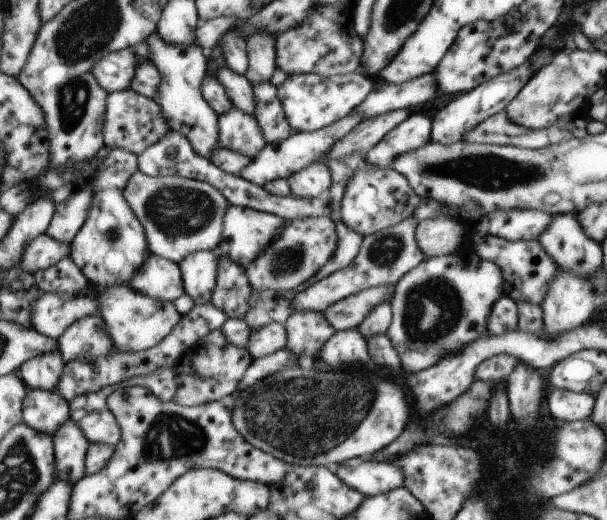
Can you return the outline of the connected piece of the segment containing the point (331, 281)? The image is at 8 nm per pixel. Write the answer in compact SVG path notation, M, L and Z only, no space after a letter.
M412 217L376 233L365 235L360 246L360 253L355 256L354 261L347 268L330 274L327 278L323 278L299 293L295 300L291 301L293 311L321 311L323 313L332 304L362 290L394 285L403 275L417 267L427 257L419 248L415 238L418 224L419 221Z

